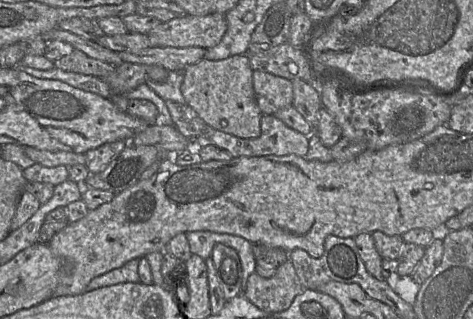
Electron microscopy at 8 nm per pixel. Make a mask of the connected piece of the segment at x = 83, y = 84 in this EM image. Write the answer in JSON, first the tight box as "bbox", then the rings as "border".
{"bbox":[17,64,111,99],"border":[[[19,64],[17,69],[28,73],[29,75],[39,79],[54,79],[63,81],[75,88],[98,94],[104,98],[111,99],[111,91],[107,83],[99,77],[92,75],[84,75],[80,73],[64,71],[57,67],[48,70],[40,70]]]}

